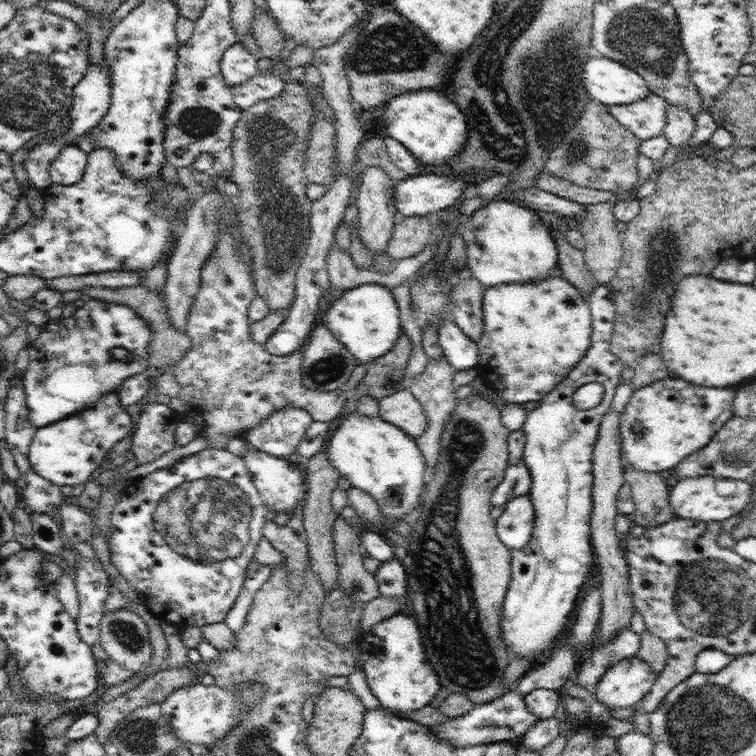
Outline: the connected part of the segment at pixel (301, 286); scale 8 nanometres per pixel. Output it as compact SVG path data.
M342 173L338 178L329 185L329 189L324 193L322 198L314 200L310 216L310 238L308 246L302 258L302 262L295 274L295 299L288 309L286 320L280 323L272 336L263 344L264 348L270 354L276 356L291 355L292 352L300 351L304 343L304 338L312 332L312 326L316 314L318 314L318 304L324 299L325 293L331 287L328 278L326 261L332 242L334 242L334 231L342 222L344 210L353 201L351 196L354 180Z

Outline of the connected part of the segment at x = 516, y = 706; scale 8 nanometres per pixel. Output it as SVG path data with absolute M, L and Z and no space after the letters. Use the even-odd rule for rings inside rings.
M506 690L504 694L494 698L492 702L486 704L474 705L468 713L464 715L449 717L441 724L430 726L434 734L444 740L444 743L450 742L454 748L466 748L477 744L490 744L500 741L518 741L523 734L528 731L528 727L536 724L540 718L535 718L534 714L528 710L525 703L525 696L517 690Z

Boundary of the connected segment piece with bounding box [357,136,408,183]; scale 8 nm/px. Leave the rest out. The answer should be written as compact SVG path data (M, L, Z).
M380 136L370 138L362 143L358 148L357 157L357 160L365 163L368 167L378 166L378 168L382 168L395 183L408 177L407 172L400 170L392 163L383 138Z

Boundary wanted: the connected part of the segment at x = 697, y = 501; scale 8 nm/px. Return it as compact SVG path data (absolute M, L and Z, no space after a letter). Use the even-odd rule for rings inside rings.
M713 476L680 477L669 494L669 503L674 514L692 520L722 523L744 512L753 496L754 486L749 480L718 479Z

